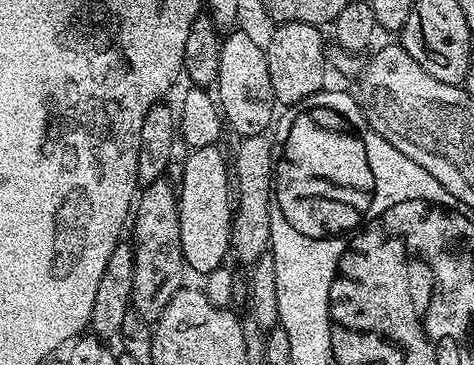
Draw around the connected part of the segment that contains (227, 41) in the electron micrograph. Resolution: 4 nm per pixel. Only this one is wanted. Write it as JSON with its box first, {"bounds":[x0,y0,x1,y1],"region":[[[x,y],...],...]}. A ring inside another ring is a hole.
{"bounds":[216,29,276,138],"region":[[[238,29],[221,38],[220,69],[216,82],[216,100],[225,124],[239,138],[263,136],[276,120],[276,102],[272,79],[268,79],[265,48],[250,33]]]}

